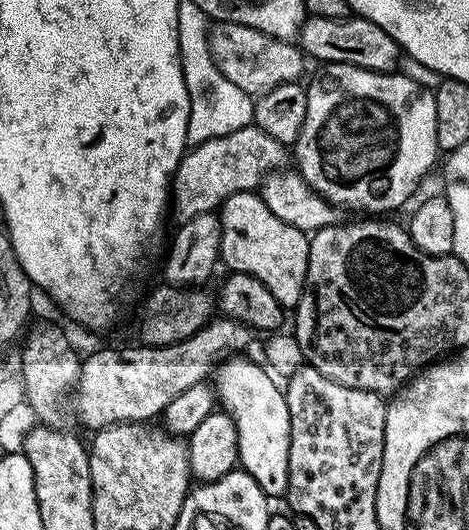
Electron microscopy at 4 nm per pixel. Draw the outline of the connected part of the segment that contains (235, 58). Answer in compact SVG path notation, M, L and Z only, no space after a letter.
M217 21L208 28L208 33L210 55L219 71L252 97L266 95L279 85L296 83L302 78L307 59L300 46L292 42L276 39L242 23Z

